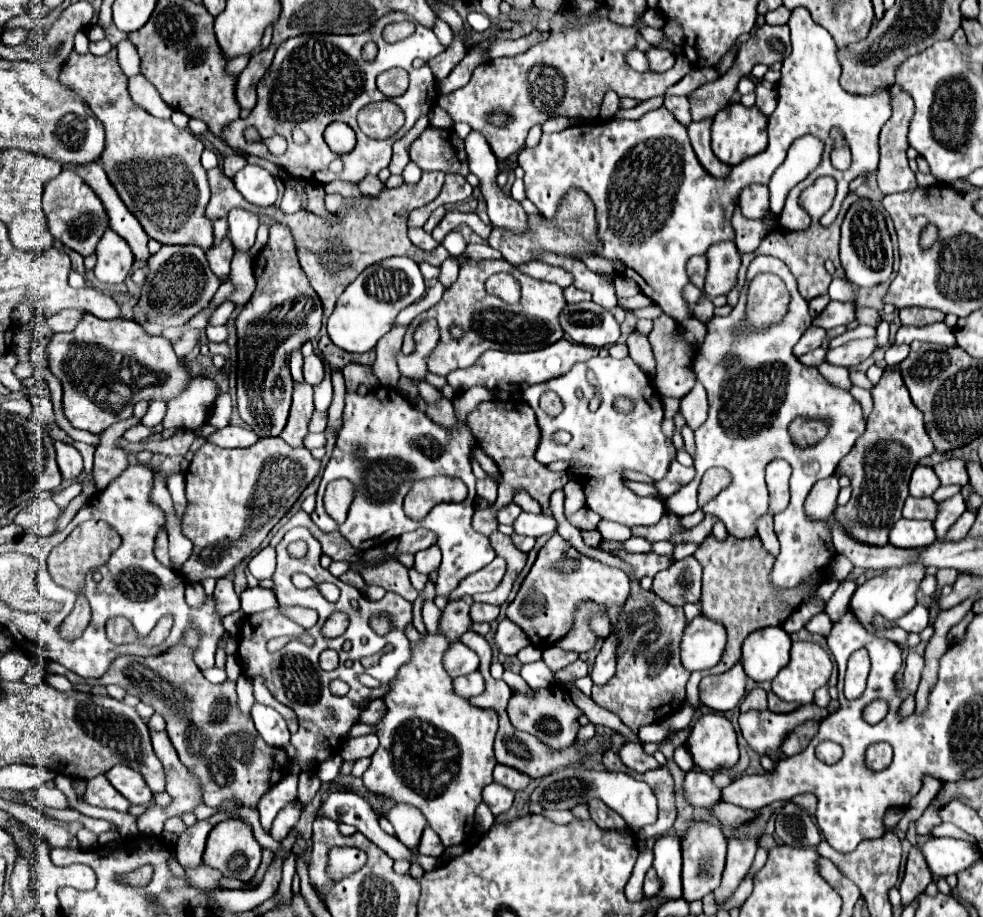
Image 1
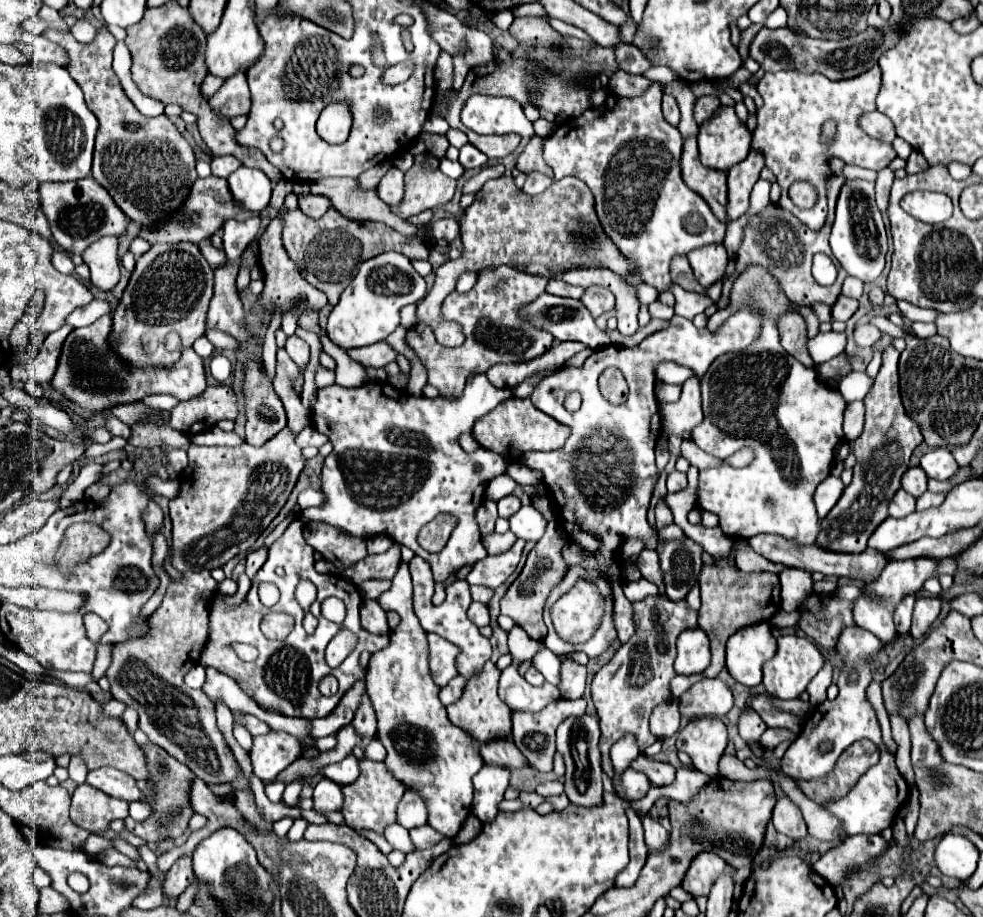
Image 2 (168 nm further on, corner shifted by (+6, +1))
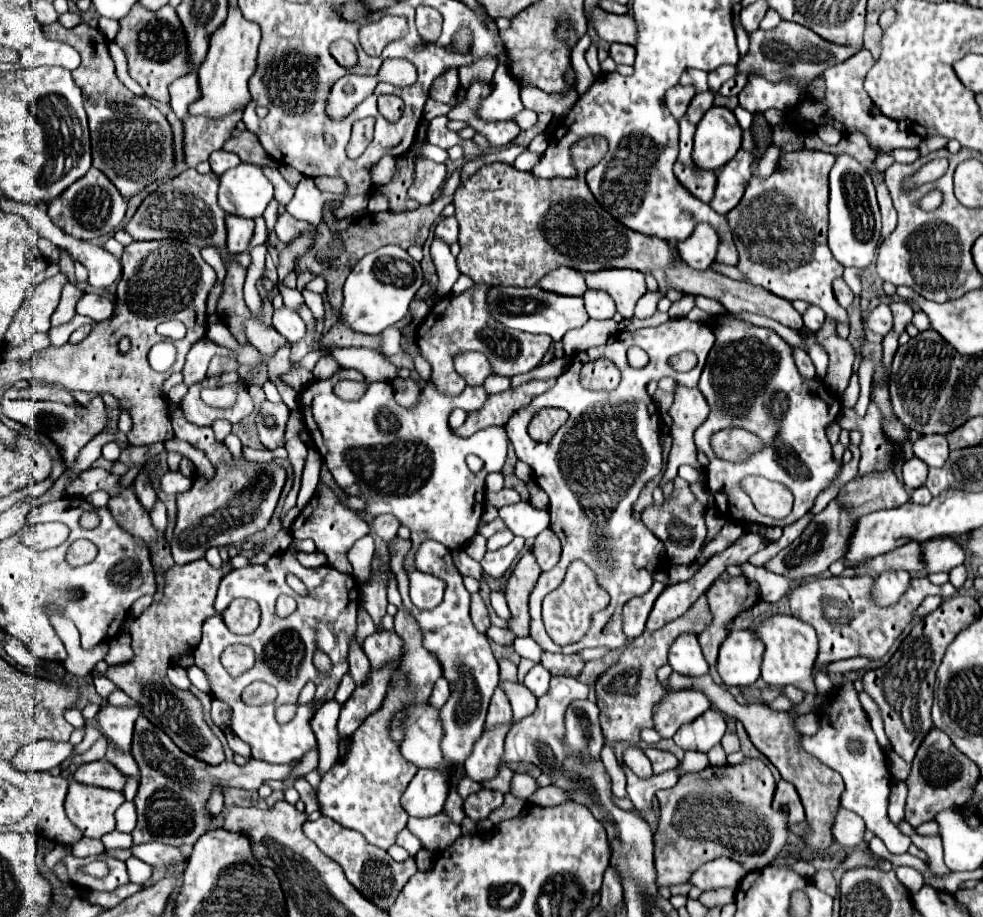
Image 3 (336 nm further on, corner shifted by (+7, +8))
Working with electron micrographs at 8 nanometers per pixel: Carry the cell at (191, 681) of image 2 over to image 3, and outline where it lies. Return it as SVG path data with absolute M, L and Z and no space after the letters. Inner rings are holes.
M171 664L169 670L167 670L167 676L169 676L169 680L171 680L171 684L173 684L175 688L187 690L187 688L191 686L191 682L189 682L189 678L187 678L187 674L185 674L185 668L181 668L181 666Z

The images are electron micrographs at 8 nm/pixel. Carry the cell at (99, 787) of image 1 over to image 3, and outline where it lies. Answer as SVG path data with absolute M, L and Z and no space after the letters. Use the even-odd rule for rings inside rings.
M71 782L65 812L69 820L87 838L101 838L115 830L115 810L125 802L125 796L115 790L105 790L97 786L85 786Z

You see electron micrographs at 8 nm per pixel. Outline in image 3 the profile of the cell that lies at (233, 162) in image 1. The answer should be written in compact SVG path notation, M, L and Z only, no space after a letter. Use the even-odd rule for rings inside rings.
M217 150L209 156L209 164L211 164L211 170L221 176L223 172L227 172L229 168L235 168L241 164L241 160L237 158L237 154L231 154L231 152L225 152L225 150Z

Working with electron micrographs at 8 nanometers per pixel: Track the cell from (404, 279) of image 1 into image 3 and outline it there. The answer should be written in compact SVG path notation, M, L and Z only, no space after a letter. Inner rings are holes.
M383 246L377 252L367 254L363 260L359 260L347 276L343 288L345 300L341 310L341 322L345 322L355 332L379 334L401 318L405 318L409 304L421 286L421 264L399 246ZM399 262L403 262L405 266L401 268Z

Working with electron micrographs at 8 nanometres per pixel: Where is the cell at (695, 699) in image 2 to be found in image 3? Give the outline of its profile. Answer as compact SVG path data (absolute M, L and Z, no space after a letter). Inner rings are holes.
M695 690L671 692L653 710L655 730L663 738L671 738L683 724L693 722L709 708L711 708L711 702L701 692L695 692Z

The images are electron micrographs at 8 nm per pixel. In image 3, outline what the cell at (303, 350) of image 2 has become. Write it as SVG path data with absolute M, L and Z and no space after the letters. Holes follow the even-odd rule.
M277 308L273 312L273 328L281 332L289 342L299 342L305 336L305 322L291 308Z

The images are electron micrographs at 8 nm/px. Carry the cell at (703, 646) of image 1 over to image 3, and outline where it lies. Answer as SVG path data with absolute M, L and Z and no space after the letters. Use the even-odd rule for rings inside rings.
M681 634L675 640L669 650L669 664L681 676L705 676L709 672L695 634Z

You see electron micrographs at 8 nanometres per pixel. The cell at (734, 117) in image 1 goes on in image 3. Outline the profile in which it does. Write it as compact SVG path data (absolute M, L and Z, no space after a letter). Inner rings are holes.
M709 108L709 112L697 124L693 162L703 170L717 172L737 154L739 148L741 128L735 114L727 108Z

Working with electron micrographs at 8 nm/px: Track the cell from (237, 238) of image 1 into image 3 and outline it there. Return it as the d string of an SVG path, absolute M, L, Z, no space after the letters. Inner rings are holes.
M227 216L227 250L229 254L247 252L253 238L253 220L241 216Z

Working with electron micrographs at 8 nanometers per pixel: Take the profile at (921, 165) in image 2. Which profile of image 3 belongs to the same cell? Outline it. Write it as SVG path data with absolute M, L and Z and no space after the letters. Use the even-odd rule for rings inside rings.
M929 136L929 138L923 138L923 142L921 142L921 146L919 146L919 152L921 152L921 156L927 156L929 152L939 150L939 148L945 148L945 146L947 146L947 140L945 140L945 138Z

